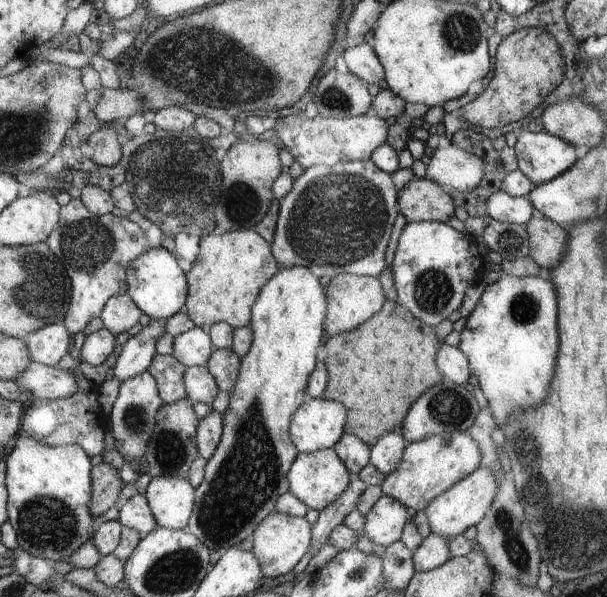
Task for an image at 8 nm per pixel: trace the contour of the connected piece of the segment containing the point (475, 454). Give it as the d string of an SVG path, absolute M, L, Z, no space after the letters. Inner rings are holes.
M454 432L452 434L442 433L434 437L428 437L424 441L407 443L402 461L398 467L386 475L380 489L383 495L395 498L414 513L427 508L440 493L447 492L456 483L463 481L466 477L480 468L480 447L474 441L469 432Z

